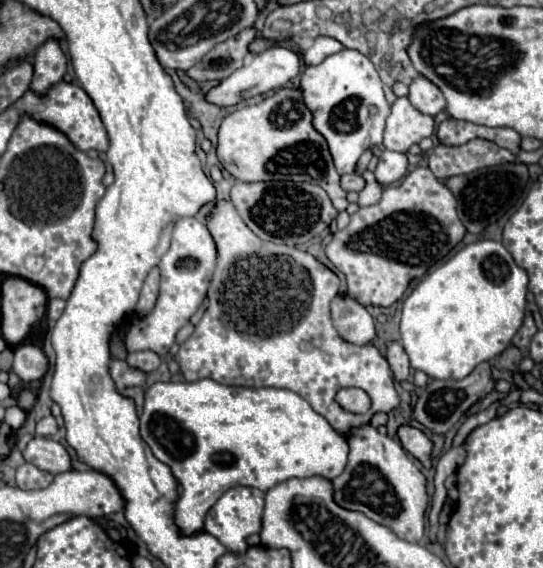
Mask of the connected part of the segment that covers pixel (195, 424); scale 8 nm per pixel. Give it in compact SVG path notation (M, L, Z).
M200 379L196 383L154 383L144 393L140 437L148 443L154 457L172 469L176 481L184 489L176 503L174 523L178 531L188 537L204 531L206 511L232 487L248 485L268 491L292 477L306 479L318 475L334 479L344 471L348 461L348 439L334 431L332 425L294 391L276 387L230 387L212 379Z

